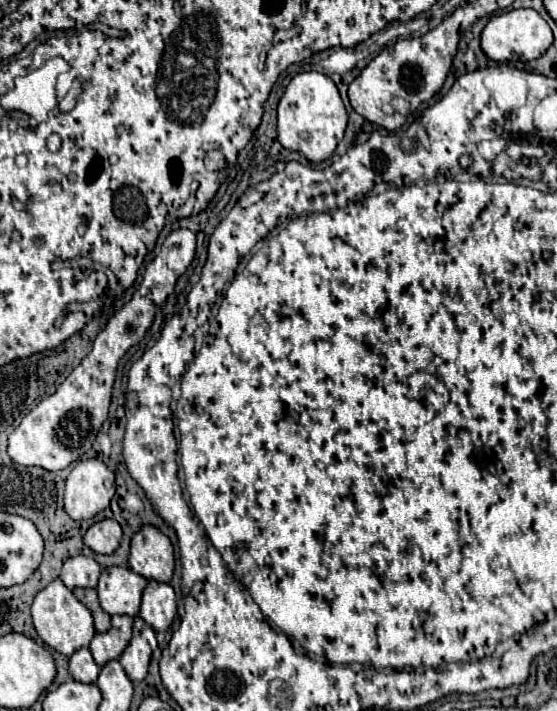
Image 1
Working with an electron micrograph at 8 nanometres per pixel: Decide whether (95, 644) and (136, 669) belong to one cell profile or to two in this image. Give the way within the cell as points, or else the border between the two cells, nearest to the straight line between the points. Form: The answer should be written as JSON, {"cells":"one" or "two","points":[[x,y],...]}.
{"cells":"two","points":[[119,660],[122,656],[122,653],[124,652],[124,649],[126,649],[128,643],[130,643],[130,639],[132,638],[134,618]]}

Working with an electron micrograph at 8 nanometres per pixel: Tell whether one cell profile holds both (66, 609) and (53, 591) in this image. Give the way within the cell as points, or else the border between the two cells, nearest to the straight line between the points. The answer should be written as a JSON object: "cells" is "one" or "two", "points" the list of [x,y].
{"cells":"one","points":[[57,601]]}

